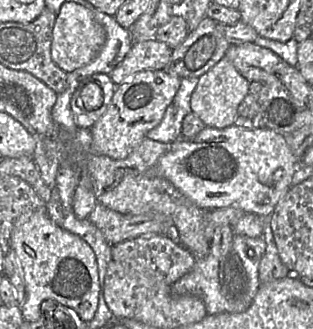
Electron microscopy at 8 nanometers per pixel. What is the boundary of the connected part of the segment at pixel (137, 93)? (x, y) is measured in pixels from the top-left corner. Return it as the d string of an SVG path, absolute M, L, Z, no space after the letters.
M143 70L115 88L102 117L90 128L93 152L120 160L127 157L162 120L181 84L181 78L165 70Z

